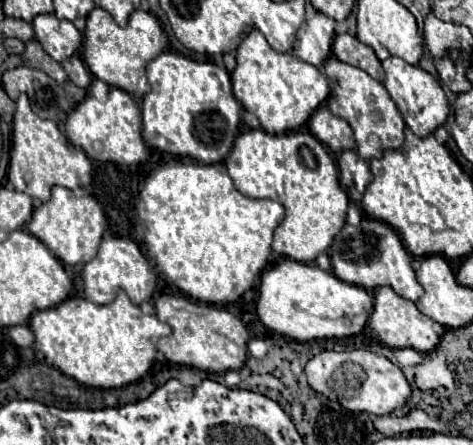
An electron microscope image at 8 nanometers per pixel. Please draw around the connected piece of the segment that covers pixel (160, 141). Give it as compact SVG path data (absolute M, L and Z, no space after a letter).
M165 51L147 65L151 91L143 97L143 139L147 145L187 155L199 163L217 163L229 155L237 137L241 107L233 97L227 69L215 63L199 63L179 53Z

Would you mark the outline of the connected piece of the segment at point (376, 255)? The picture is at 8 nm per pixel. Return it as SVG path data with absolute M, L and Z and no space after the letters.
M363 219L359 227L345 225L341 229L341 233L333 239L333 245L331 245L331 267L341 281L353 283L365 289L389 285L401 297L411 301L417 301L423 293L423 287L417 281L415 271L411 267L411 255L405 251L397 231L391 225L375 219Z

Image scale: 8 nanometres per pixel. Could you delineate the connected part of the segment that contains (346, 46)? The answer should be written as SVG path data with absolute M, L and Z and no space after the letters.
M343 33L343 35L335 37L333 55L343 63L349 63L353 67L359 67L359 69L367 71L377 81L385 79L385 71L381 67L381 61L375 57L373 49L363 45L357 37L353 37L349 33Z

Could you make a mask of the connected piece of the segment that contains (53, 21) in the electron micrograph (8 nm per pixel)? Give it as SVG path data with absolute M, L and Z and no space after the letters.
M37 15L31 25L45 53L49 53L59 63L71 57L83 41L82 33L71 21L57 19L55 15Z

